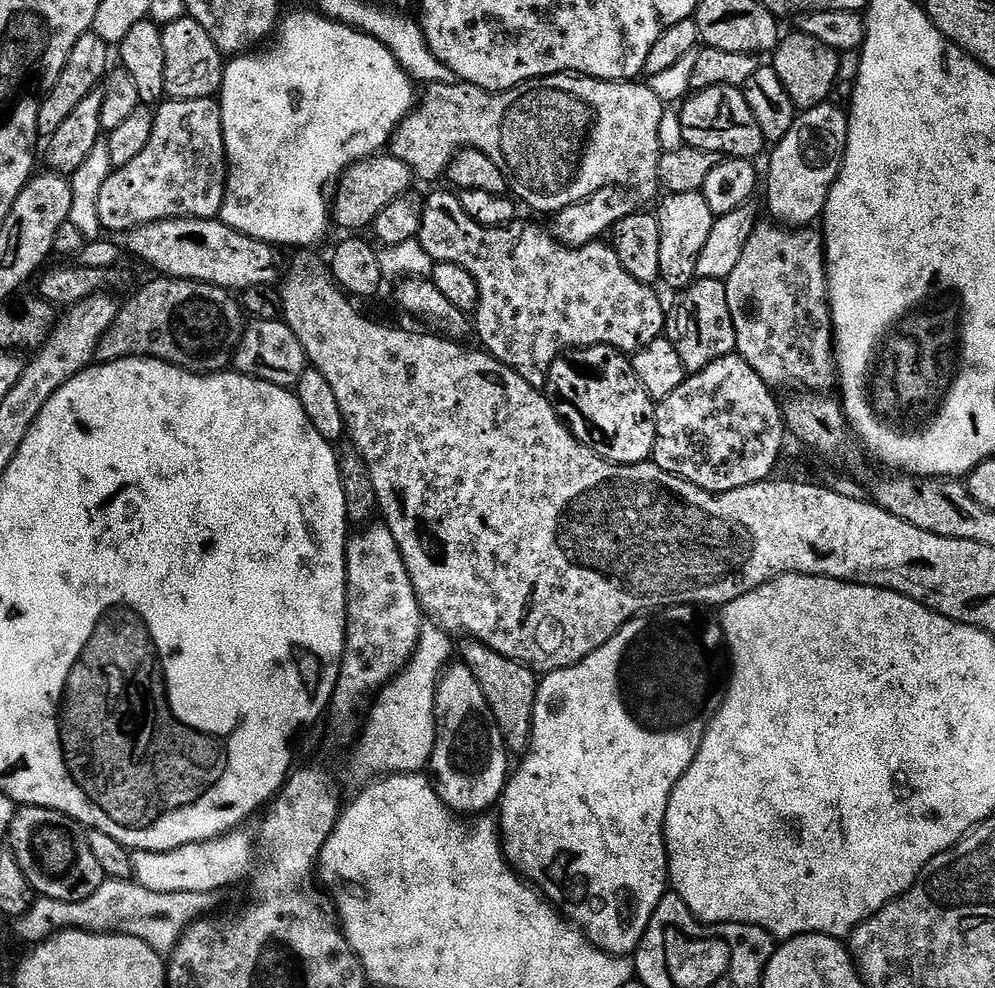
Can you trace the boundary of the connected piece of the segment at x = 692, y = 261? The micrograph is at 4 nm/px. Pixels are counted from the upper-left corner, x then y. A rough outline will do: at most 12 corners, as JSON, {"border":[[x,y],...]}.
{"border":[[703,191],[673,192],[655,213],[660,280],[683,290],[714,217]]}

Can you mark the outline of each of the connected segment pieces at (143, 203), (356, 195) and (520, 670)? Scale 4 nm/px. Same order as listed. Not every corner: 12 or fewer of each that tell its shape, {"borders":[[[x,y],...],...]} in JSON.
{"borders":[[[168,98],[98,197],[109,233],[219,217],[215,99]],[[389,154],[339,177],[330,216],[340,228],[375,225],[405,196],[410,172]],[[468,638],[459,659],[482,686],[507,747],[532,739],[537,673]]]}

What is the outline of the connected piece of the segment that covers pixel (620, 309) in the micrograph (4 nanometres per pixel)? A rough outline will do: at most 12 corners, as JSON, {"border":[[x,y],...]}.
{"border":[[424,202],[488,355],[543,389],[565,350],[635,354],[666,307],[604,242]]}

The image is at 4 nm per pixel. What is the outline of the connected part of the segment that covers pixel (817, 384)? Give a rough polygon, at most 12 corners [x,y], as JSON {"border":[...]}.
{"border":[[757,223],[724,281],[769,386],[838,380],[819,231]]}

